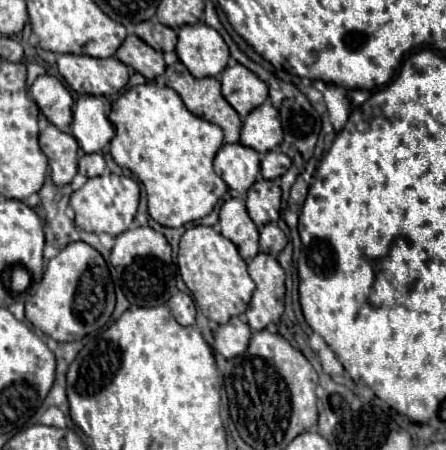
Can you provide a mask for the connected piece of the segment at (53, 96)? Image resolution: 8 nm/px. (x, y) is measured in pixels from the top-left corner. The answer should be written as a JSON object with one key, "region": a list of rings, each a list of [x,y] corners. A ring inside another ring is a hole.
{"region":[[[40,75],[30,87],[30,95],[52,125],[60,131],[70,131],[74,99],[56,77]]]}

